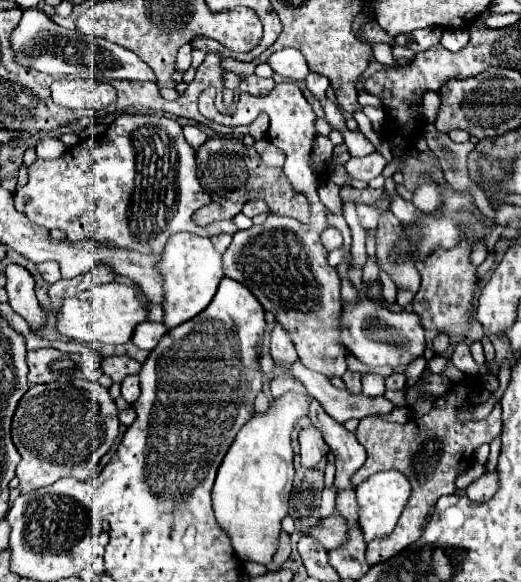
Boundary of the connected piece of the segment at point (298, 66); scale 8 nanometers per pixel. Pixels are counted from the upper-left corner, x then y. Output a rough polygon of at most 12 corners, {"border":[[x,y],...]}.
{"border":[[295,48],[273,52],[273,72],[291,80],[309,74],[303,54]]}

